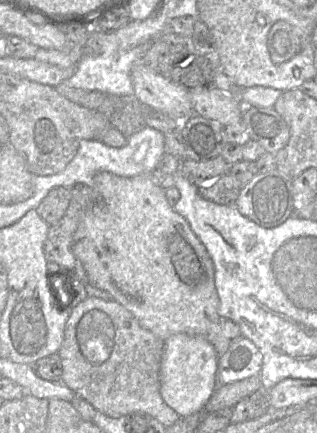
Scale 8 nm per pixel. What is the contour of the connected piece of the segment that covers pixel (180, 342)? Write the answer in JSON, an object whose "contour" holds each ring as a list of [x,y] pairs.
{"contour":[[[186,333],[174,334],[164,340],[160,365],[160,393],[165,403],[180,417],[203,411],[216,390],[218,355],[206,337]]]}

